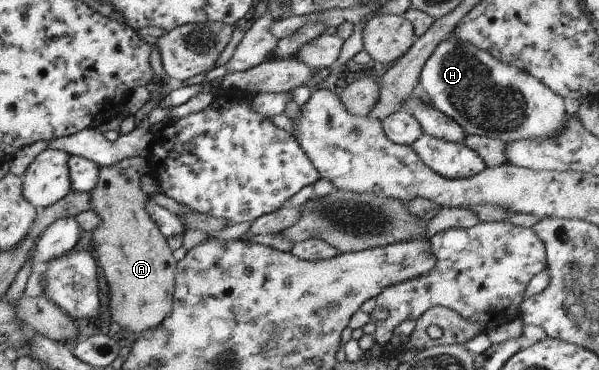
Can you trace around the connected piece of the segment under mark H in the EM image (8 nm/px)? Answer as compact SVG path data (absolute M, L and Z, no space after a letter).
M454 33L436 45L419 76L431 105L442 111L466 134L488 135L503 143L520 139L548 139L558 135L568 121L564 101L538 79L514 63L498 61L490 51L458 41Z

